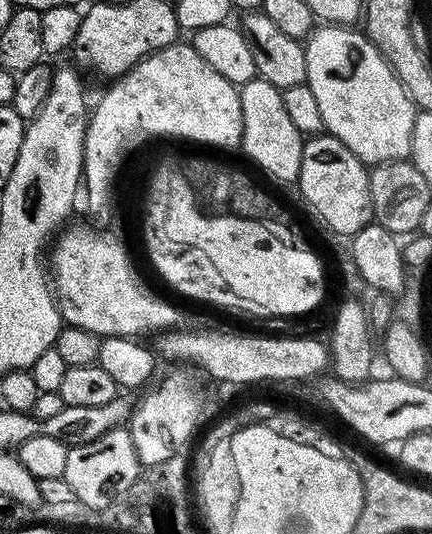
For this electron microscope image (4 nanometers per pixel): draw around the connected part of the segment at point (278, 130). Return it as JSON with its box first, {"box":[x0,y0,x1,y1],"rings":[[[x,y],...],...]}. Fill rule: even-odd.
{"box":[240,79,305,185],"rings":[[[263,79],[252,80],[240,85],[241,109],[243,110],[243,130],[240,147],[273,180],[282,180],[282,185],[289,185],[299,178],[303,162],[305,140],[301,132],[295,130],[287,109],[283,107],[281,89],[271,86]]]}

